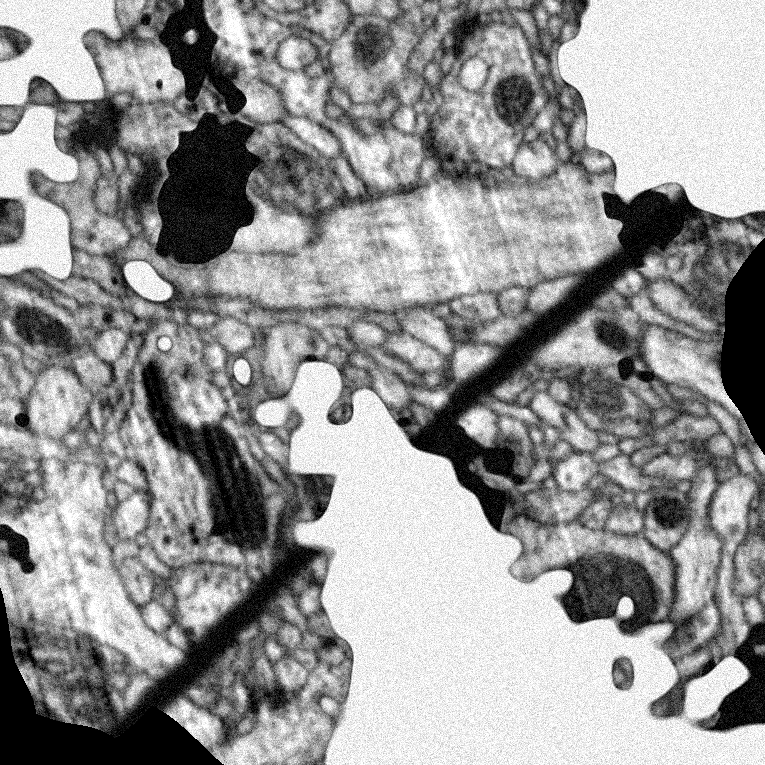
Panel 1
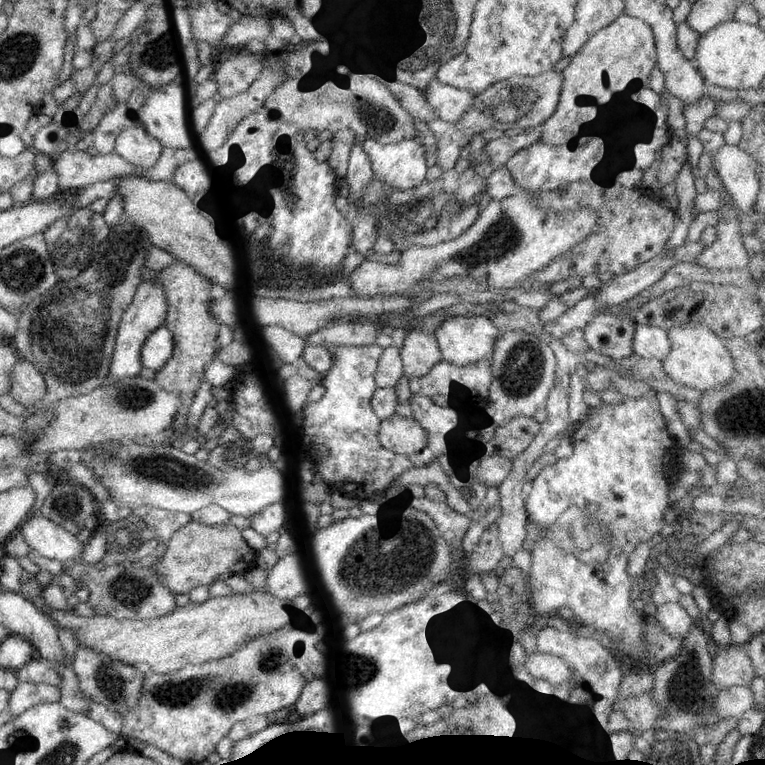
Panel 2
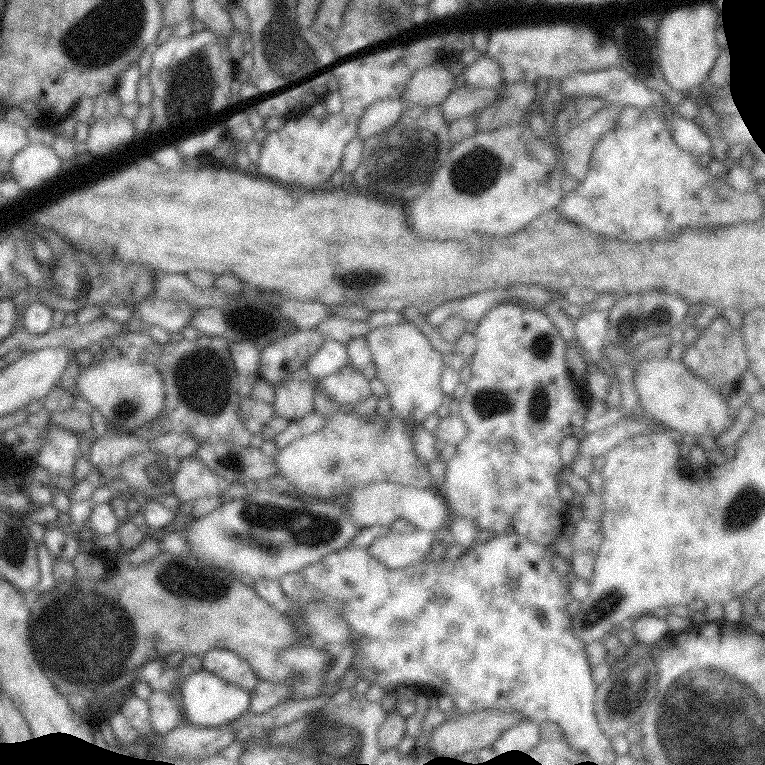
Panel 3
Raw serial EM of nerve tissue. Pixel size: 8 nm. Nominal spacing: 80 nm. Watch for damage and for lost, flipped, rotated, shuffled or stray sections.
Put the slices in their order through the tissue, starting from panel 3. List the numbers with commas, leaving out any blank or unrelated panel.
3, 1, 2

